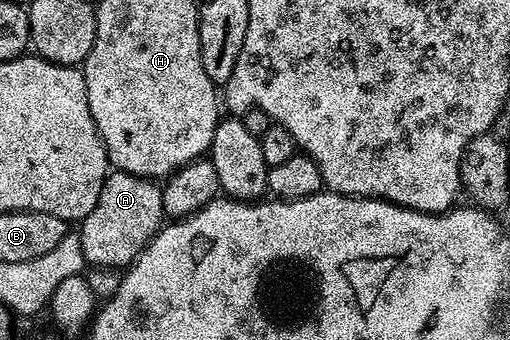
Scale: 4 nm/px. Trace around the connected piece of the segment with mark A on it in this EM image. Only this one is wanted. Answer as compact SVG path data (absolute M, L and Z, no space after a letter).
M108 171L107 180L101 186L101 198L97 198L97 206L93 206L93 210L77 228L86 263L91 266L96 264L99 268L119 268L118 270L130 266L165 223L162 197L163 189L154 180L146 180L144 176L134 176L128 172Z

